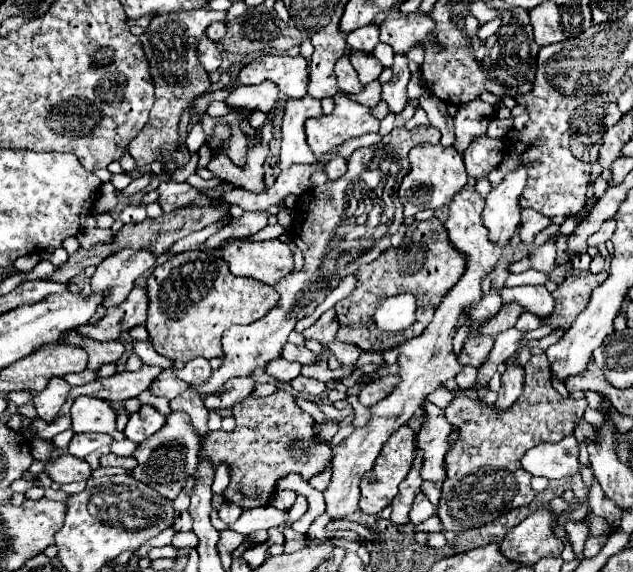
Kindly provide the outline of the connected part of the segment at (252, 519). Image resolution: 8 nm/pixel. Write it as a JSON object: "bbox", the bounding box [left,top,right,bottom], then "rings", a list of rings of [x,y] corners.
{"bbox":[211,506,287,536],"rings":[[[261,506],[261,508],[251,508],[245,510],[239,520],[235,524],[225,524],[223,520],[219,520],[217,512],[211,512],[211,524],[221,532],[221,530],[235,530],[243,536],[249,536],[257,530],[269,530],[273,526],[283,526],[287,522],[287,512],[277,510],[273,506]]]}

